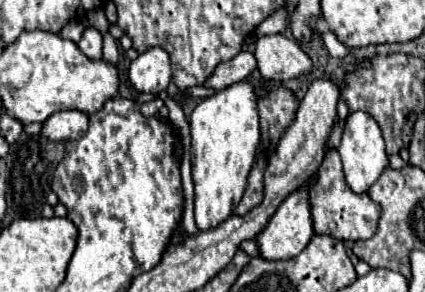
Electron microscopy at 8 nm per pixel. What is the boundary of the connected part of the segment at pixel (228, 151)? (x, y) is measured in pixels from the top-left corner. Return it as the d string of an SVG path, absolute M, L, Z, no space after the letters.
M237 82L225 90L215 92L197 104L191 114L191 170L195 184L195 224L199 230L211 230L225 222L237 208L245 186L247 176L255 164L257 148L261 142L259 134L259 112L257 112L257 94L249 82Z

